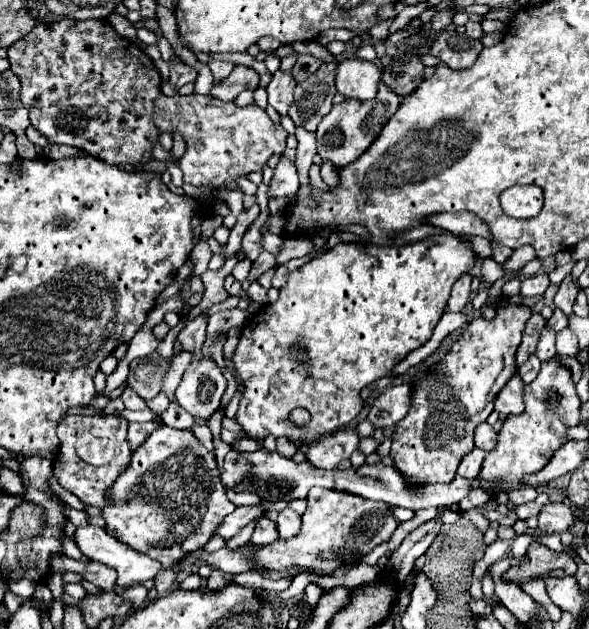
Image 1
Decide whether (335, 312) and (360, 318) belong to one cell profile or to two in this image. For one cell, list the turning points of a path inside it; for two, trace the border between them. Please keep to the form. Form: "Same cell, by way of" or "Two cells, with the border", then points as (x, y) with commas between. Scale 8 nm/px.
Same cell, by way of (346, 322)

